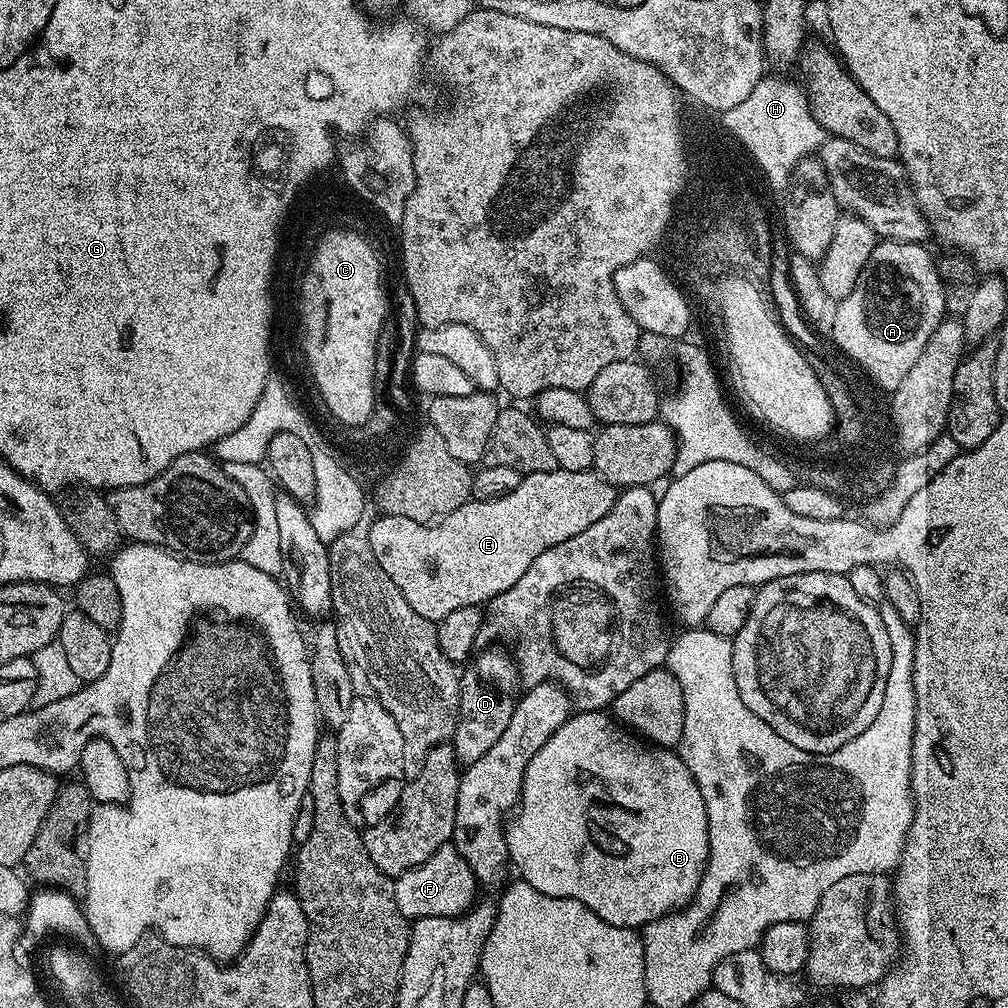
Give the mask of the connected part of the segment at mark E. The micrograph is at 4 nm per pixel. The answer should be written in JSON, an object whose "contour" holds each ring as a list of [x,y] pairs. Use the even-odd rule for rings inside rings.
{"contour":[[[557,467],[553,472],[521,475],[518,487],[510,490],[510,494],[493,500],[473,498],[435,522],[377,515],[377,520],[366,529],[366,535],[370,550],[374,550],[374,558],[378,558],[378,566],[390,574],[390,582],[402,590],[406,602],[410,602],[422,618],[439,622],[454,610],[480,608],[498,594],[510,590],[510,586],[514,586],[514,582],[530,570],[530,562],[534,562],[538,554],[574,538],[574,534],[582,534],[582,530],[590,530],[598,518],[606,518],[608,511],[616,504],[617,495],[617,489],[607,484],[595,471],[571,472]]]}

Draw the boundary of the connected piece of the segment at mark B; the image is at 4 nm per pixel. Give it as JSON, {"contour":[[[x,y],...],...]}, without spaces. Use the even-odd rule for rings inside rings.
{"contour":[[[580,710],[569,715],[565,724],[558,726],[558,730],[554,730],[546,746],[542,746],[542,750],[538,750],[538,754],[530,758],[522,782],[520,803],[506,824],[506,846],[509,861],[514,868],[516,864],[517,870],[520,871],[517,872],[519,879],[526,881],[534,890],[542,894],[550,894],[554,898],[574,898],[590,910],[594,910],[594,914],[598,914],[602,922],[610,922],[610,926],[640,930],[645,924],[660,920],[663,916],[692,903],[700,880],[704,877],[704,869],[708,866],[706,802],[702,798],[702,790],[698,790],[698,782],[694,782],[694,774],[690,774],[690,770],[684,765],[683,755],[677,754],[671,748],[659,747],[633,734],[623,724],[613,719],[607,711]]]}

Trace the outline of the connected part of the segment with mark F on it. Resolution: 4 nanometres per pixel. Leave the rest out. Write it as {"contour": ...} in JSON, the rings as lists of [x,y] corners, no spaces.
{"contour":[[[443,844],[426,862],[406,870],[395,877],[396,901],[398,910],[409,921],[415,922],[424,916],[462,916],[473,907],[477,899],[478,881],[466,858],[458,854],[455,844]]]}

